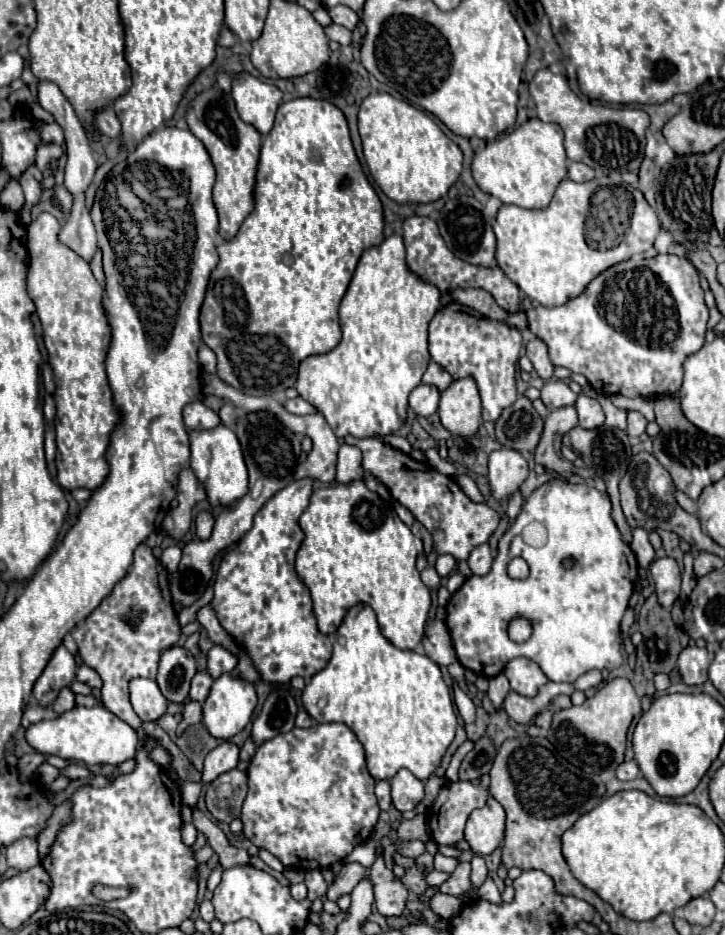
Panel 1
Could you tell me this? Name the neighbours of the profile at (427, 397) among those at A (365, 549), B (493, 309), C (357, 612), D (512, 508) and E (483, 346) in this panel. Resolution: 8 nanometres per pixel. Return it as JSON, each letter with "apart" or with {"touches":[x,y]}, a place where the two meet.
{"A":"apart","B":"apart","C":"apart","D":"apart","E":"apart"}

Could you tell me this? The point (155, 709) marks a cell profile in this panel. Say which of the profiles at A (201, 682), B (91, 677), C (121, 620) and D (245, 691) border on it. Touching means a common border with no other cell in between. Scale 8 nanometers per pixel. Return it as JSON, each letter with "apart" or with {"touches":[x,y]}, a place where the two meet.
{"A":"apart","B":"apart","C":{"touches":[129,695]},"D":"apart"}

